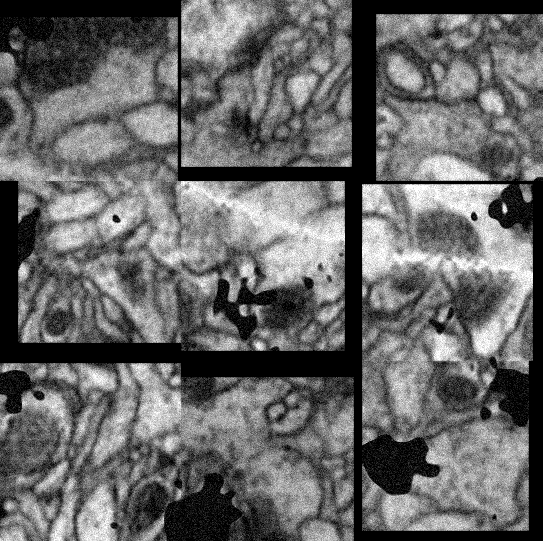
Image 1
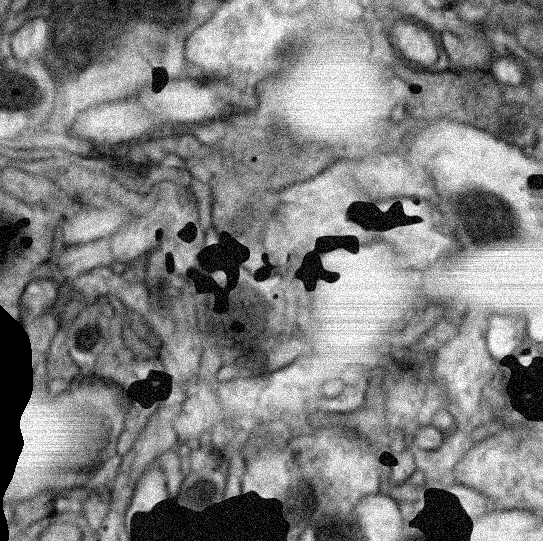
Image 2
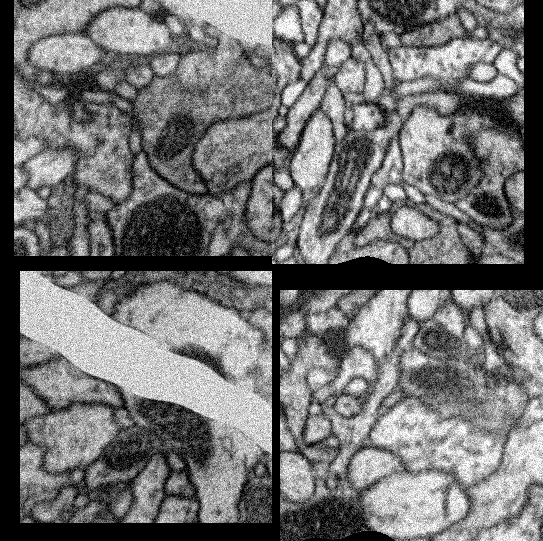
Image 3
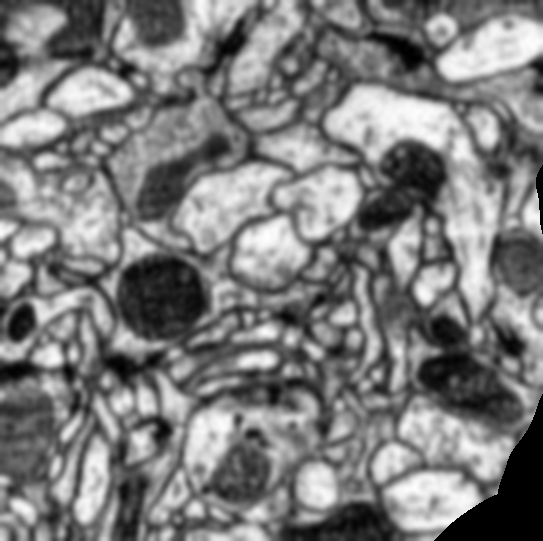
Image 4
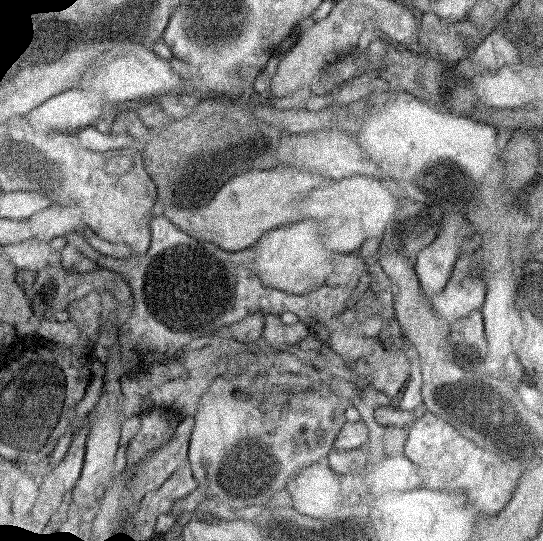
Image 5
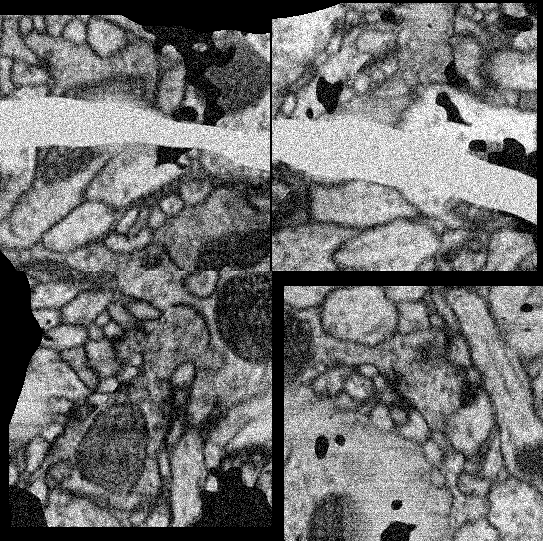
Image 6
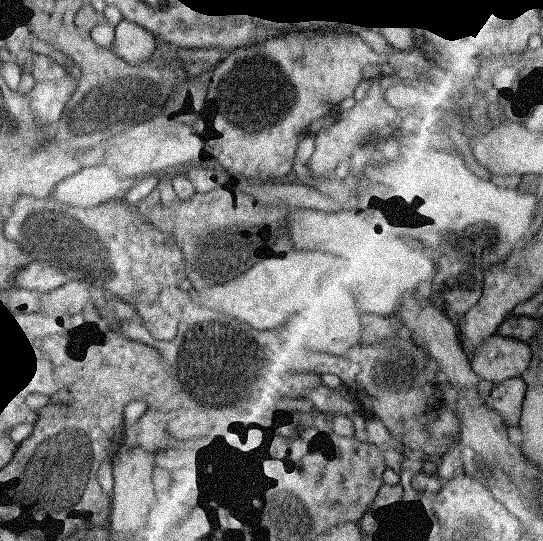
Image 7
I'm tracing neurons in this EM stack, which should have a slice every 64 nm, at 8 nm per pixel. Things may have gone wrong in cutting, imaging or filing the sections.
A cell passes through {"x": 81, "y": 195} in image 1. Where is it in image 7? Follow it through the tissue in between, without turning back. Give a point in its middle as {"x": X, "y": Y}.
{"x": 37, "y": 277}

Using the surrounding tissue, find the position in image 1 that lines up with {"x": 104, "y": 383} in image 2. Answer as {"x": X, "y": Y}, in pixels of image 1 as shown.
{"x": 57, "y": 386}

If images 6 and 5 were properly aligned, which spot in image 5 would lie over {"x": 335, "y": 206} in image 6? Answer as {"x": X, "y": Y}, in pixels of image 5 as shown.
{"x": 294, "y": 153}

